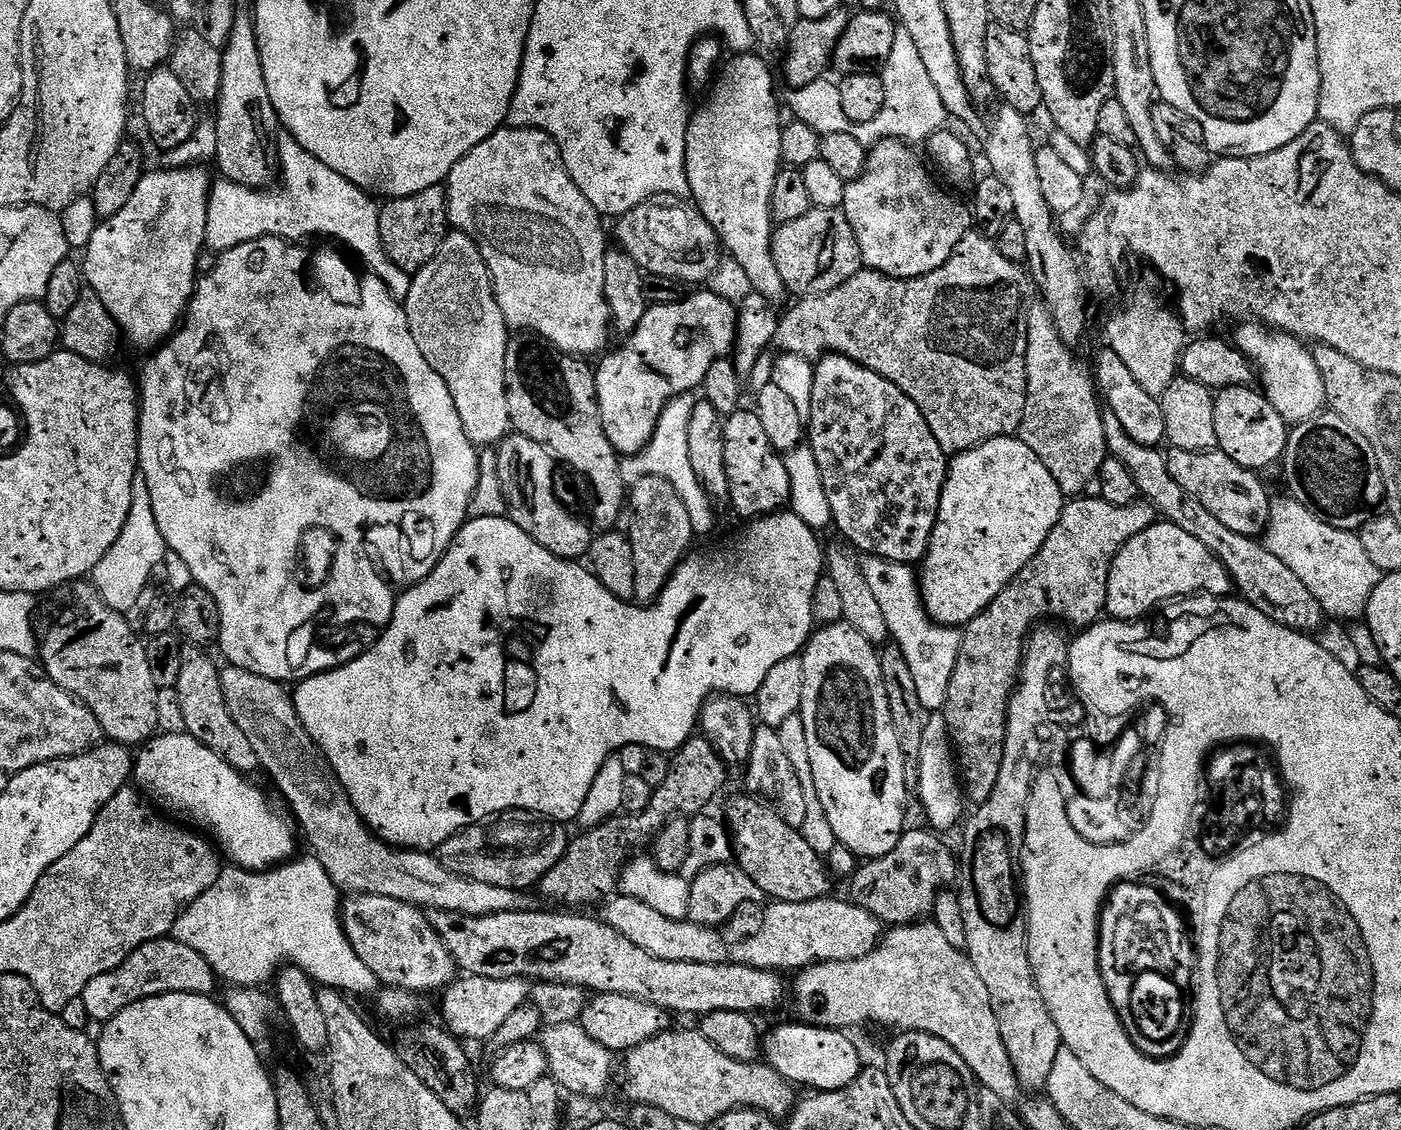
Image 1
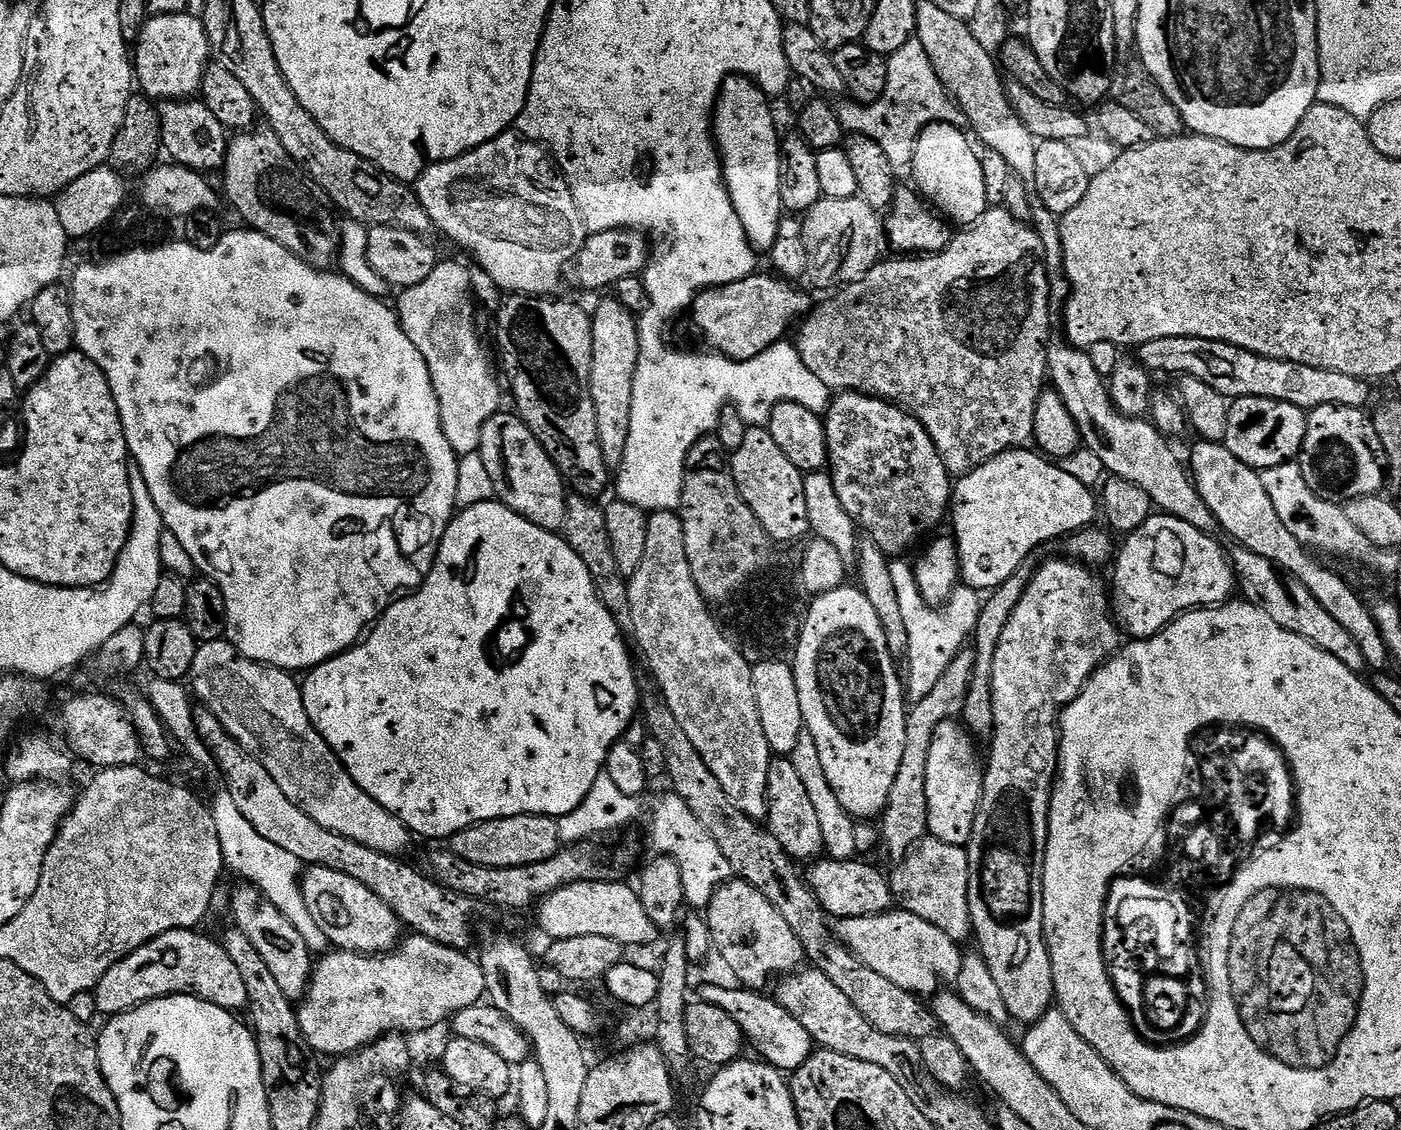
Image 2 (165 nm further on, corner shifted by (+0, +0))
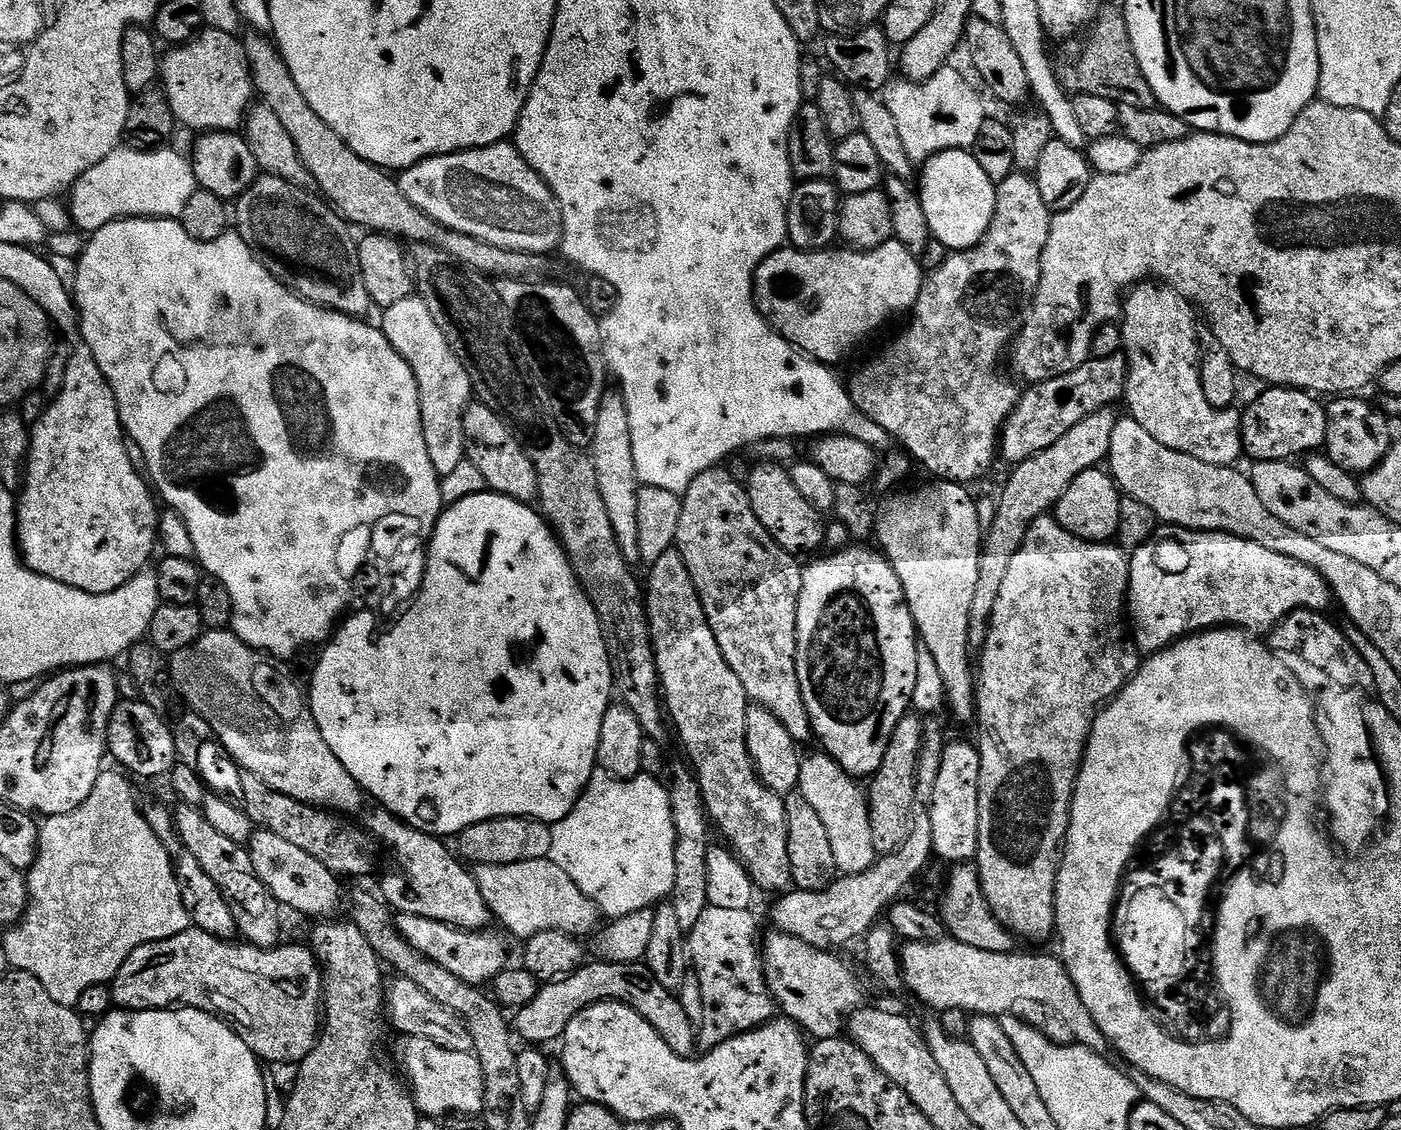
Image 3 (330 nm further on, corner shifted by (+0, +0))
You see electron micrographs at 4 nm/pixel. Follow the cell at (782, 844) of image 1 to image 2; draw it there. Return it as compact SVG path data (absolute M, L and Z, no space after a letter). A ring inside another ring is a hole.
M817 858L807 865L806 879L808 889L818 898L825 913L836 920L873 916L889 911L893 907L892 886L887 875L884 876L872 864L863 864L863 859L834 860Z

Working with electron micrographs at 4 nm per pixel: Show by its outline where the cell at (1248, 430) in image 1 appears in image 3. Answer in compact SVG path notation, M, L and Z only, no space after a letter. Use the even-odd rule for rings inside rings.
M1268 386L1263 390L1265 392L1248 409L1240 412L1243 455L1255 462L1292 460L1305 454L1319 453L1326 442L1328 414L1325 405L1320 405L1313 393L1299 388Z

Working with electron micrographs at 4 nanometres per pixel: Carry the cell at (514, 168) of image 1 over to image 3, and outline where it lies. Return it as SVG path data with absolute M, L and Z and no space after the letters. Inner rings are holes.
M501 142L485 148L470 148L466 152L449 152L447 156L431 156L399 173L400 189L414 206L434 218L452 232L470 234L482 242L533 254L552 254L560 246L564 233L562 214L550 186L522 158L515 143Z

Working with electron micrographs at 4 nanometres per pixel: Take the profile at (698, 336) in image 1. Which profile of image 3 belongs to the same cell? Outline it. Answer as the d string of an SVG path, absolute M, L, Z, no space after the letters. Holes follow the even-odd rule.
M895 238L888 240L877 248L865 248L863 250L857 250L851 246L833 246L819 252L805 252L803 248L785 246L770 253L756 268L756 277L752 280L752 290L756 297L756 309L766 317L768 323L772 326L772 330L777 332L780 339L787 342L787 344L795 348L796 351L804 353L805 356L811 358L817 364L836 366L839 360L846 359L847 356L855 350L856 344L862 343L867 336L874 335L887 320L892 320L895 316L902 315L903 312L904 315L911 313L913 306L916 305L920 287L922 287L926 279L926 272L920 269L919 263L921 263L921 261L916 255L911 253L905 244Z

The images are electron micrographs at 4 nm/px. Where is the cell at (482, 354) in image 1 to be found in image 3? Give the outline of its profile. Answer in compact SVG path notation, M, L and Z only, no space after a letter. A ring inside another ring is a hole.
M410 295L402 298L402 302L394 302L394 306L383 309L384 324L382 331L390 346L398 350L398 354L410 366L410 370L416 379L418 394L420 395L420 425L424 431L426 440L426 454L430 456L430 462L440 477L450 474L466 458L464 451L464 410L473 399L472 383L462 366L462 362L450 350L446 342L446 334L438 326L434 314L430 314L430 306L418 295Z

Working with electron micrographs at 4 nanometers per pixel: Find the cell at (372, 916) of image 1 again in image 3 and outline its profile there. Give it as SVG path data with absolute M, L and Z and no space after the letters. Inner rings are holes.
M256 830L247 845L250 858L254 862L256 877L268 887L270 894L285 909L293 908L304 916L332 918L340 908L340 884L337 873L331 872L318 858L310 858L306 850L278 838L278 834Z

